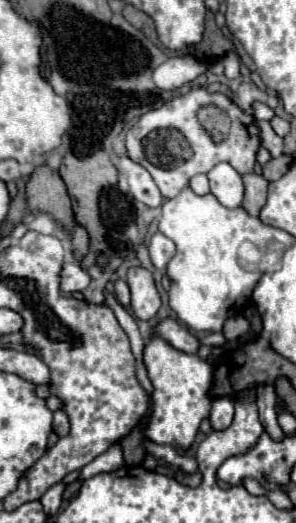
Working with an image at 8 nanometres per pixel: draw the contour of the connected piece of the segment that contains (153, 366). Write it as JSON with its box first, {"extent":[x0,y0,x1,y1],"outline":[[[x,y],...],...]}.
{"extent":[144,337,212,449],"outline":[[[154,337],[144,345],[144,365],[152,381],[152,413],[144,421],[144,437],[158,445],[176,443],[188,449],[198,433],[200,421],[208,417],[212,399],[208,397],[212,385],[212,365],[198,355],[188,355],[174,349],[162,337]]]}

